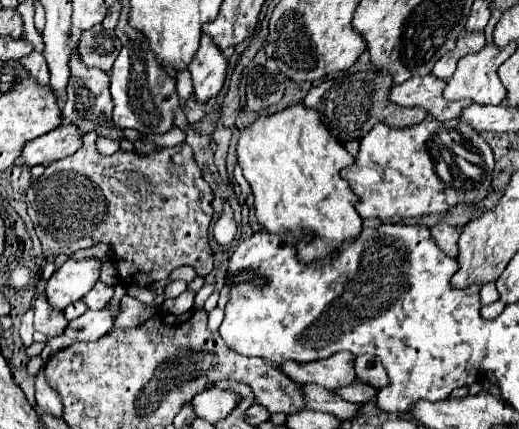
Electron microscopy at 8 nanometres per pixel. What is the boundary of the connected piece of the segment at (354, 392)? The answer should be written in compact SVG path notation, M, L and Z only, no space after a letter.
M355 381L347 387L339 387L335 393L339 393L345 401L351 401L351 403L367 403L371 397L377 395L377 389L371 387L371 385Z

